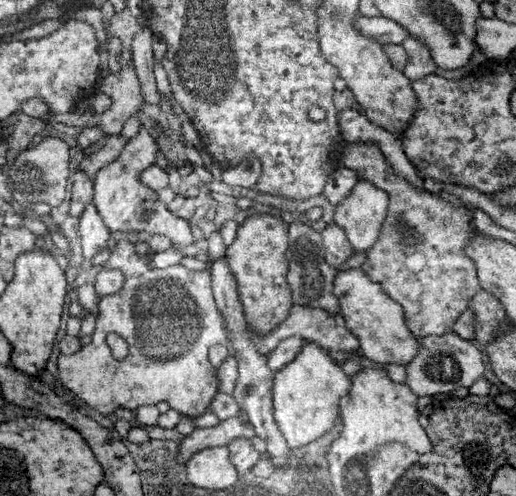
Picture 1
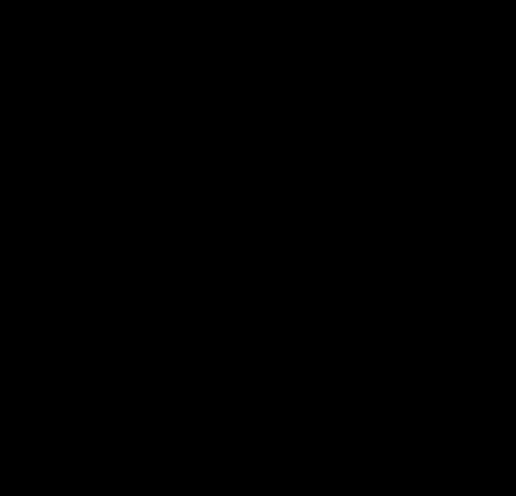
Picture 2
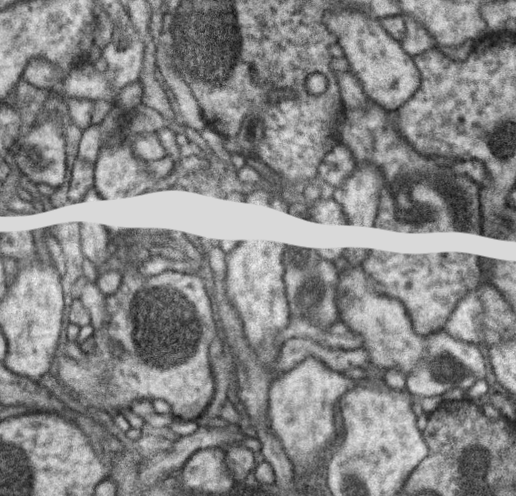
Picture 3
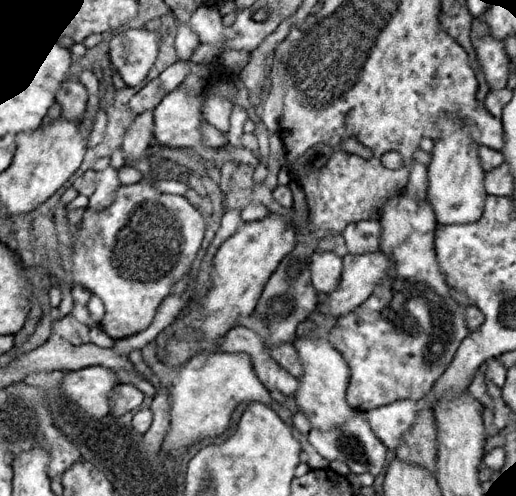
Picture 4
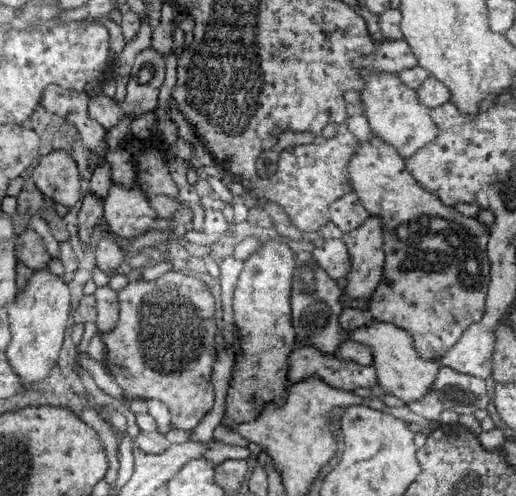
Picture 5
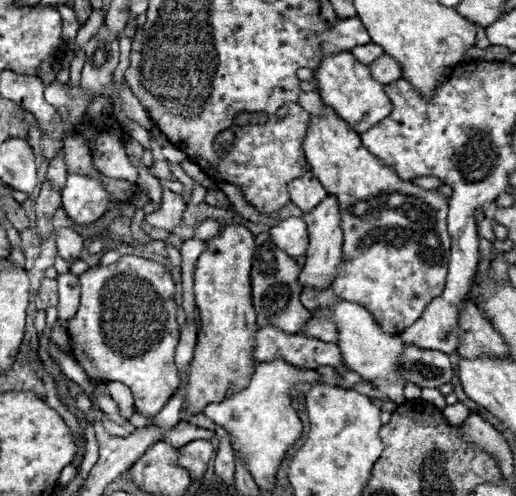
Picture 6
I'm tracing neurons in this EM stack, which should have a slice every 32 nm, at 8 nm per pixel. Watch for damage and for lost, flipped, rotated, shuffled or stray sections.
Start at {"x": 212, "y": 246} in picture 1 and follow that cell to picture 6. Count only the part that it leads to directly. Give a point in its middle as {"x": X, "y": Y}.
{"x": 192, "y": 250}

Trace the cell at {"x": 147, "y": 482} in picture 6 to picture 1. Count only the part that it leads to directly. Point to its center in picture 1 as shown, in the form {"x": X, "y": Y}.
{"x": 212, "y": 470}

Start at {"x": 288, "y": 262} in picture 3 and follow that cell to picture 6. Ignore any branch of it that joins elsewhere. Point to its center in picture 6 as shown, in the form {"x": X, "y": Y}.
{"x": 276, "y": 297}

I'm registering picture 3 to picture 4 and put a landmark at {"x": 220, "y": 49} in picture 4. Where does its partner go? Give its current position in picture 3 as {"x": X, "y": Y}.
{"x": 111, "y": 93}

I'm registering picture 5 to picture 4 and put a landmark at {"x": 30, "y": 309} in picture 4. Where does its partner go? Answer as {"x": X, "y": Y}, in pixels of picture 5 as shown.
{"x": 104, "y": 448}

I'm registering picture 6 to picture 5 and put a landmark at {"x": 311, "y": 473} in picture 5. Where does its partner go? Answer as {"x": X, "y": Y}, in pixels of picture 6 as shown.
{"x": 277, "y": 452}

